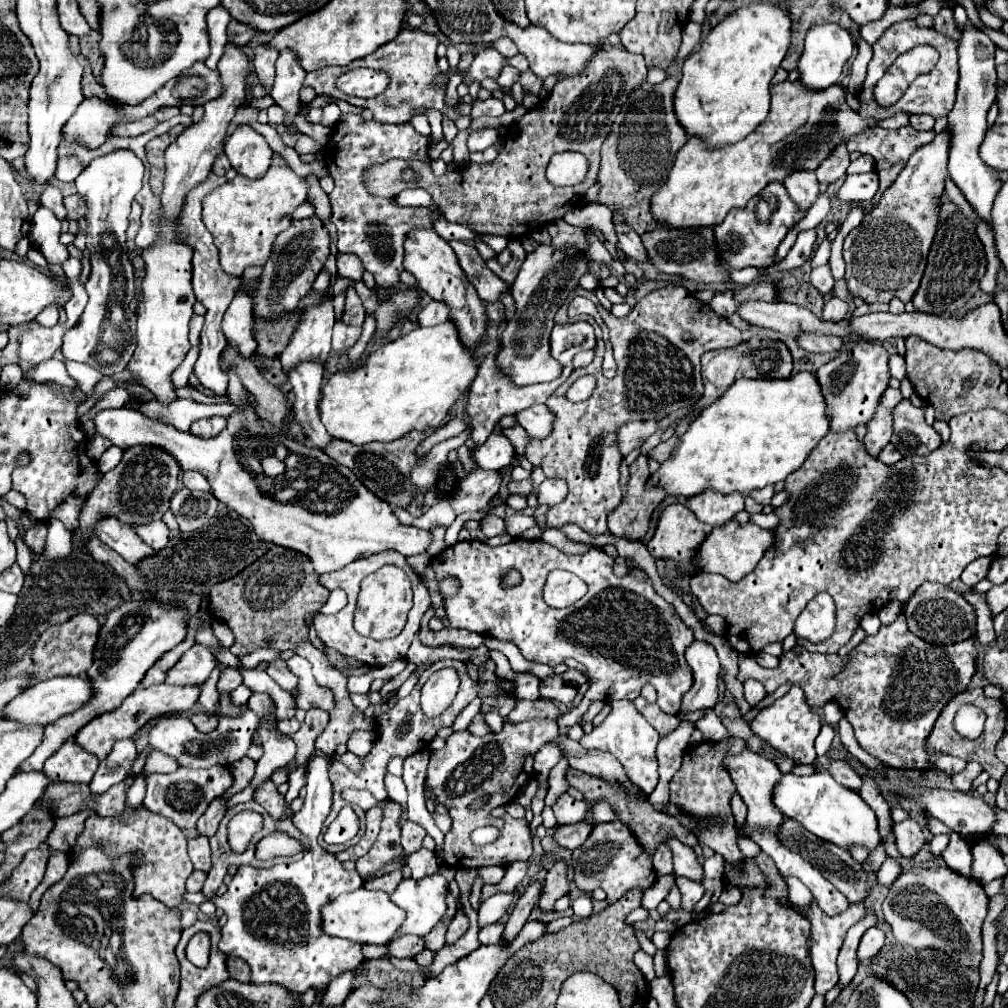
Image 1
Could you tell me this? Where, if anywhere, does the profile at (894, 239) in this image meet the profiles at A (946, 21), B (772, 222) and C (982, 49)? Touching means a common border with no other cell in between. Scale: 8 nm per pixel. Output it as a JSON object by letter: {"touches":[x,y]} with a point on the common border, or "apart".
{"A":"apart","B":"apart","C":{"touches":[949,151]}}

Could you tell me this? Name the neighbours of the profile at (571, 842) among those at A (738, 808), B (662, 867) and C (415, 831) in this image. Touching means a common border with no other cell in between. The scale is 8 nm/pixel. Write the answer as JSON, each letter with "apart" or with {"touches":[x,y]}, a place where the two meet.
{"A":"apart","B":"apart","C":"apart"}

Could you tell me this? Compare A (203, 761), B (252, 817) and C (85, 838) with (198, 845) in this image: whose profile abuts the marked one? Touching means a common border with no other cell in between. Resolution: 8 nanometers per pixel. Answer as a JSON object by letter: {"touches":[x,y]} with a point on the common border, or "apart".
{"A":"apart","B":"apart","C":{"touches":[188,855]}}

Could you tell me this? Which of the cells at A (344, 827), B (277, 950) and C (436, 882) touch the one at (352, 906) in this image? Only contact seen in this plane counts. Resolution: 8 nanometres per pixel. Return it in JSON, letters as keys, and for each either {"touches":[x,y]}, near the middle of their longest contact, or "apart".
{"A":"apart","B":{"touches":[321,918]},"C":{"touches":[402,910]}}

